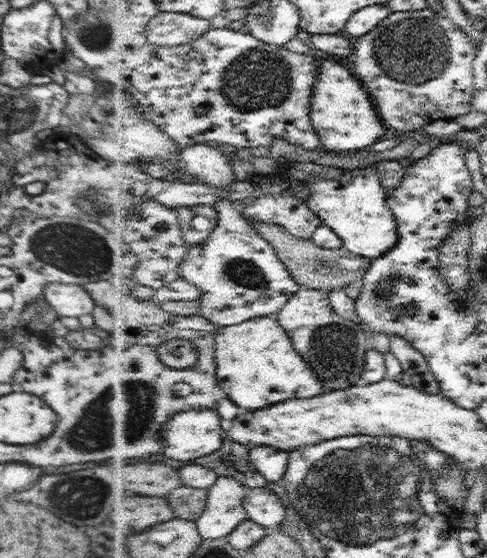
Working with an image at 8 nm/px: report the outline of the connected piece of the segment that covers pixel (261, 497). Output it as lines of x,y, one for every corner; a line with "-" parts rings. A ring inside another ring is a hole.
267,486
250,489
246,499
246,510
250,519
259,522
267,529
281,526
288,514
283,500

